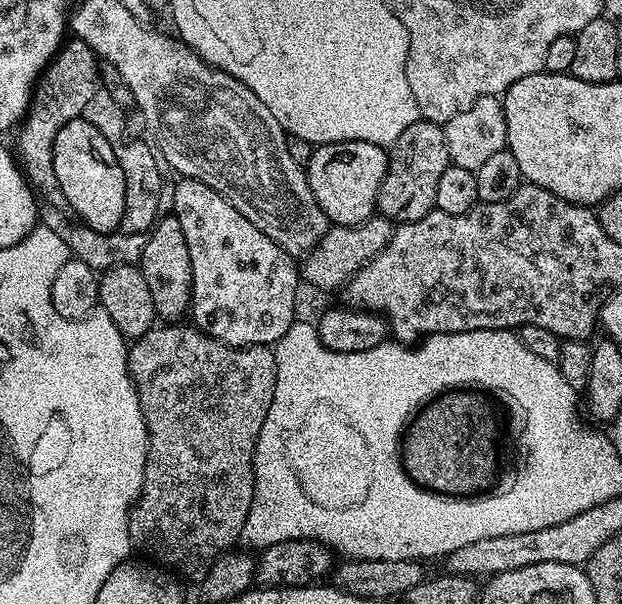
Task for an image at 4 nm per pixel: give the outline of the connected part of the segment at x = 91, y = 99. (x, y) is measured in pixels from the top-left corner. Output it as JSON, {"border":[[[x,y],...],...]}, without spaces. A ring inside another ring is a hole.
{"border":[[[72,38],[59,48],[57,55],[50,60],[49,66],[39,76],[19,127],[21,130],[18,136],[18,148],[16,147],[16,159],[23,175],[35,193],[44,202],[46,200],[54,207],[41,209],[41,227],[52,230],[52,234],[64,238],[64,246],[68,246],[70,255],[99,274],[106,272],[112,266],[141,265],[146,245],[145,234],[149,233],[157,223],[159,215],[159,196],[162,192],[159,157],[149,143],[138,144],[134,150],[130,146],[121,148],[127,196],[124,200],[124,215],[119,224],[121,231],[117,234],[103,234],[73,219],[66,220],[67,200],[60,190],[56,172],[52,168],[52,146],[60,128],[81,116],[92,123],[92,126],[96,126],[106,137],[113,139],[123,130],[126,114],[123,109],[114,104],[110,94],[101,89],[100,62],[93,50],[83,40]]]}

